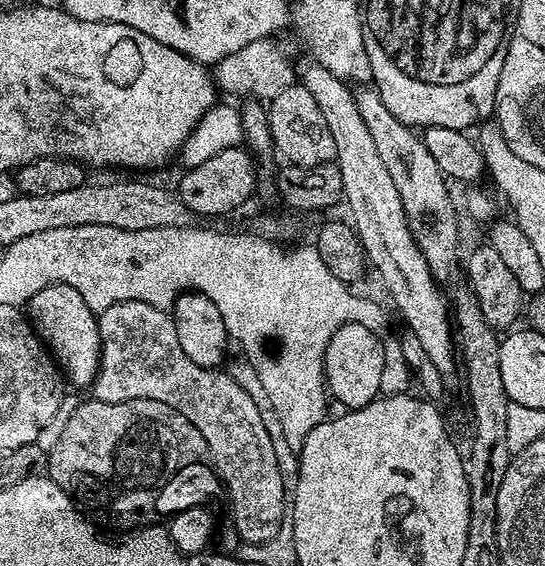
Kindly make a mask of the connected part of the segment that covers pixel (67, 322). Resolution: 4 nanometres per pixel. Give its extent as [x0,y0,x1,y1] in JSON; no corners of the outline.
[25,285,99,386]

